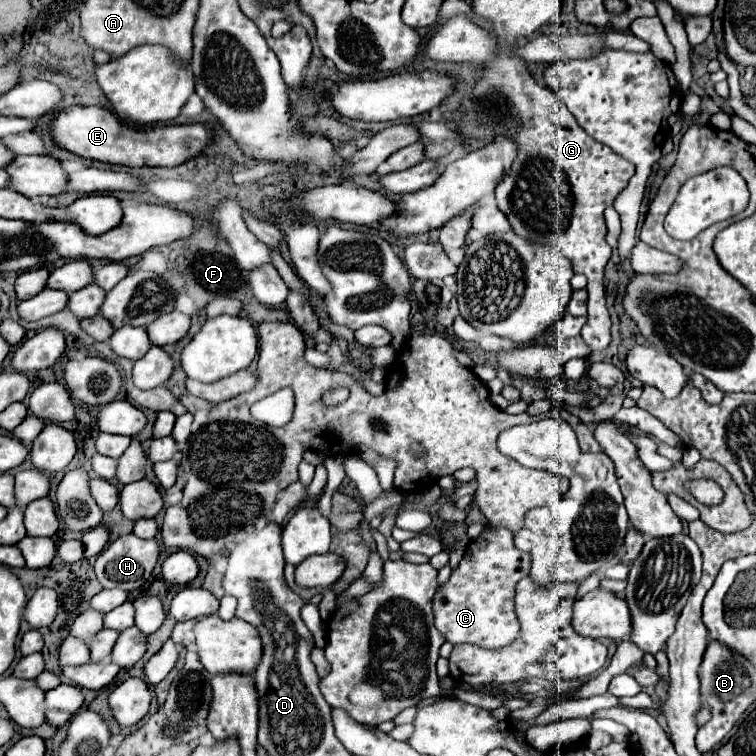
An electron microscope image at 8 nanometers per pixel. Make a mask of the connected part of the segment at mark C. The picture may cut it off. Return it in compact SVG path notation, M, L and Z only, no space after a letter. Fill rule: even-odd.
M486 526L482 534L468 544L460 566L452 572L450 580L434 596L436 628L452 644L470 642L470 644L480 644L484 648L506 646L520 632L520 624L514 612L514 586L518 584L518 580L526 578L528 574L530 574L530 554L514 546L514 534L508 528Z

